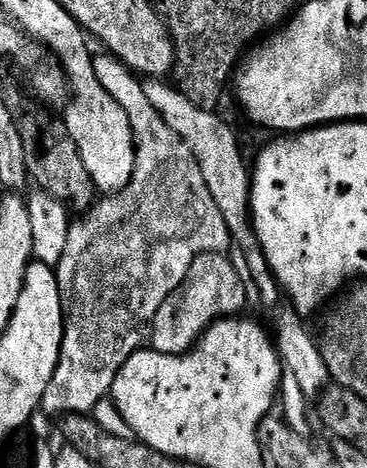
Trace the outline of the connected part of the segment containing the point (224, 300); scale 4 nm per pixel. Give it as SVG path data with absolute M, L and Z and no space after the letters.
M224 252L201 253L191 263L183 283L159 307L155 319L151 323L147 337L155 353L181 355L196 346L197 340L222 317L240 314L245 305L245 287L243 273L225 258Z

